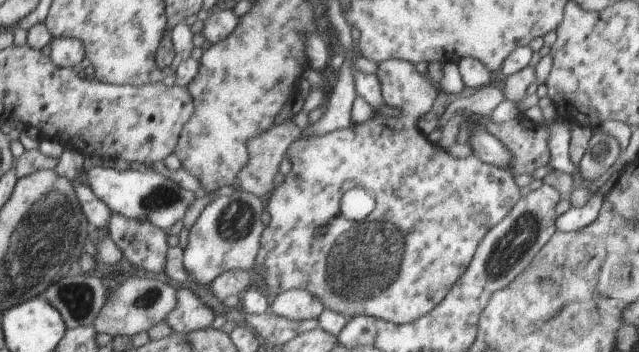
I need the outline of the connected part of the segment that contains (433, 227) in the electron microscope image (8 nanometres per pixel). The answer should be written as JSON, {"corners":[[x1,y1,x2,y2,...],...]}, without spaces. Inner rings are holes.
{"corners":[[392,59,379,63,376,75,380,80,383,102,394,109,401,110,401,116,390,117,376,114,366,122,351,124,346,128,328,132,324,136,298,137,290,144,286,157,292,163,292,171,286,176,284,183,274,189,274,192,265,200,270,214,270,222,262,232,262,244,260,244,254,266,258,264,256,268,260,268,260,266,266,268,264,274,262,274,262,279,258,280,260,280,259,284,269,294,306,289,318,300,321,300,321,303,326,309,330,309,330,312,337,312,347,318,366,315,392,321,394,324,414,324,416,320,430,314,444,300,444,296,450,292,450,288,454,286,454,283,458,282,458,278,466,272,480,241,486,236,486,233,494,228,521,199,520,186,516,184,515,176,497,166,486,164,474,155,469,155,467,158,454,158,440,145,433,145,426,140,422,128,418,127,418,120,422,120,422,117,430,112,437,96,437,85,427,74,418,73,415,65,411,62],[353,188,363,188,371,191,374,195,376,208,366,216,366,220,348,220,348,218,342,216,341,198,344,192,348,192]]}

